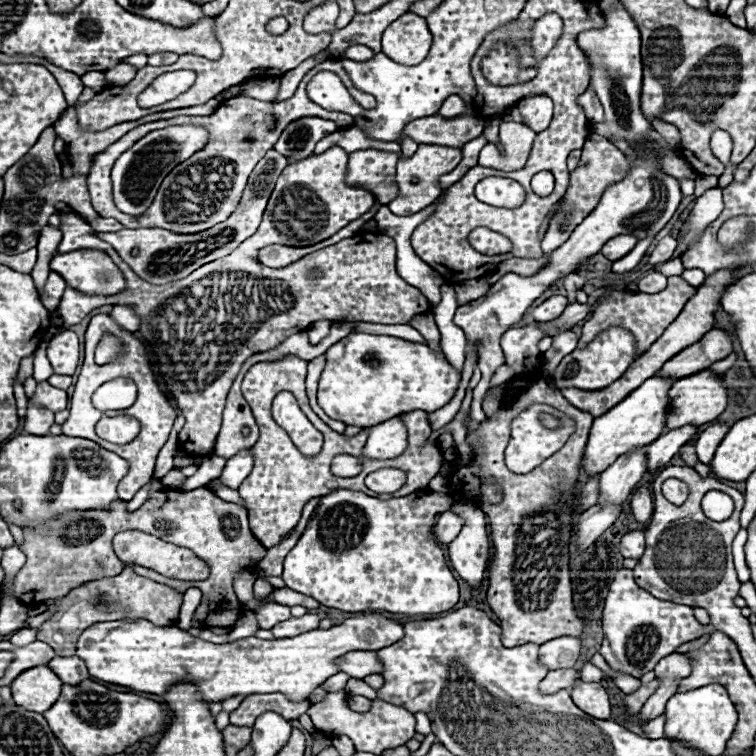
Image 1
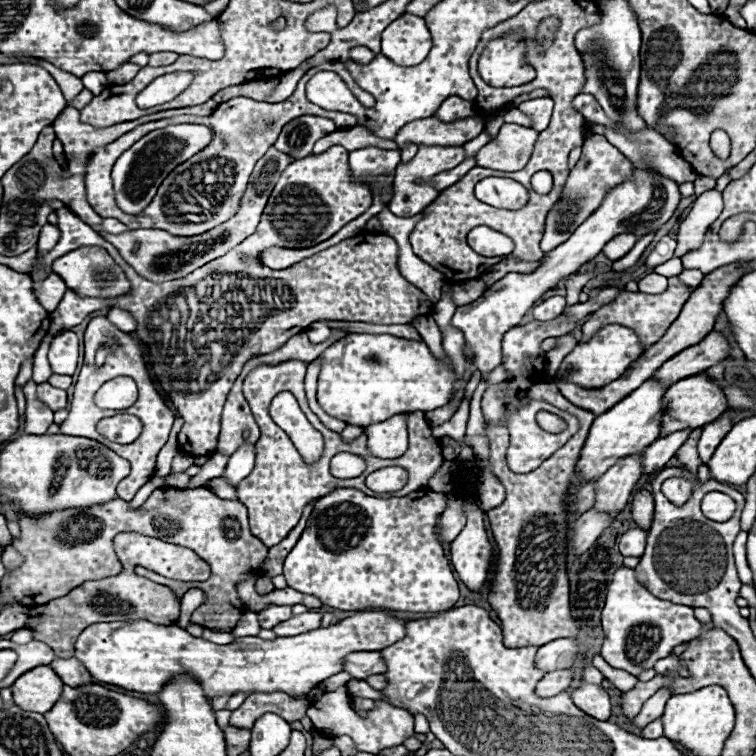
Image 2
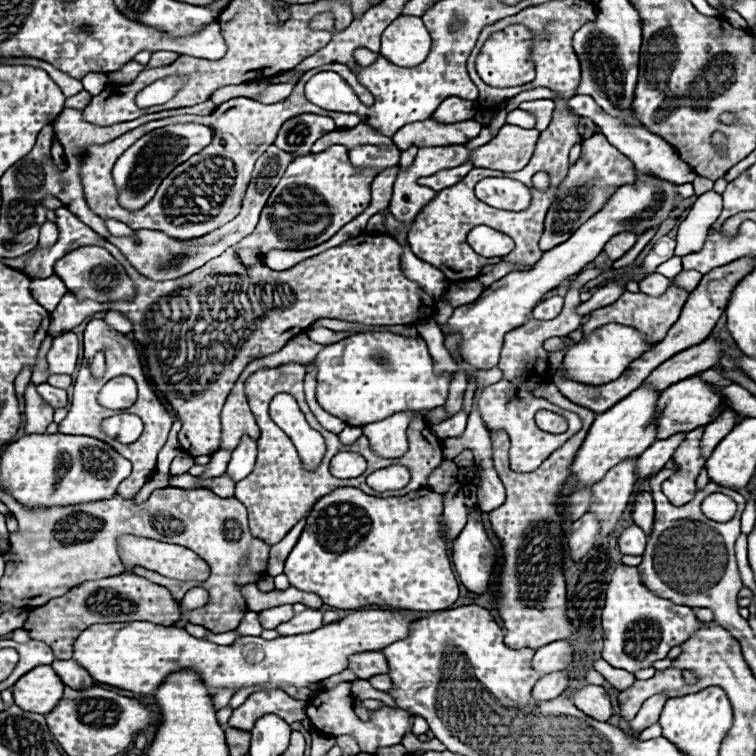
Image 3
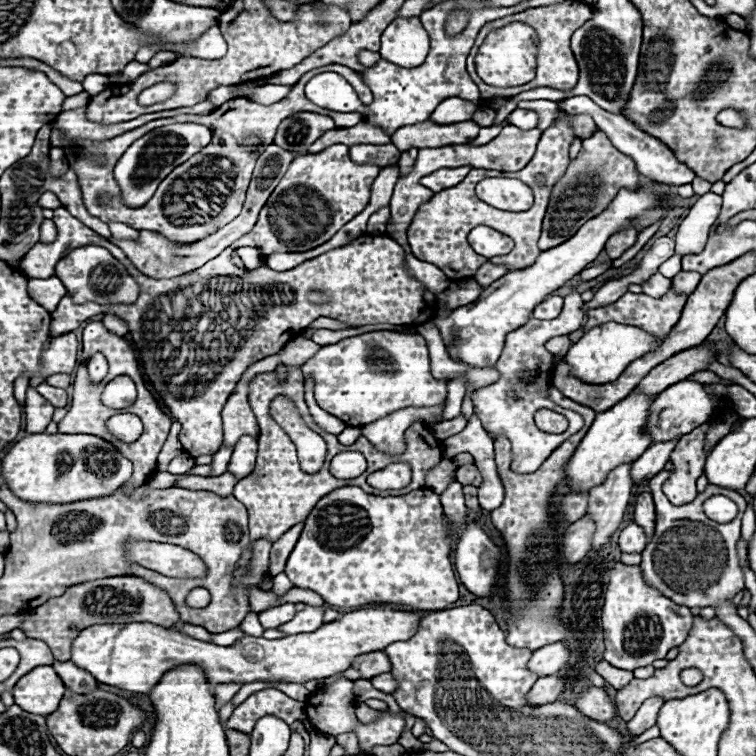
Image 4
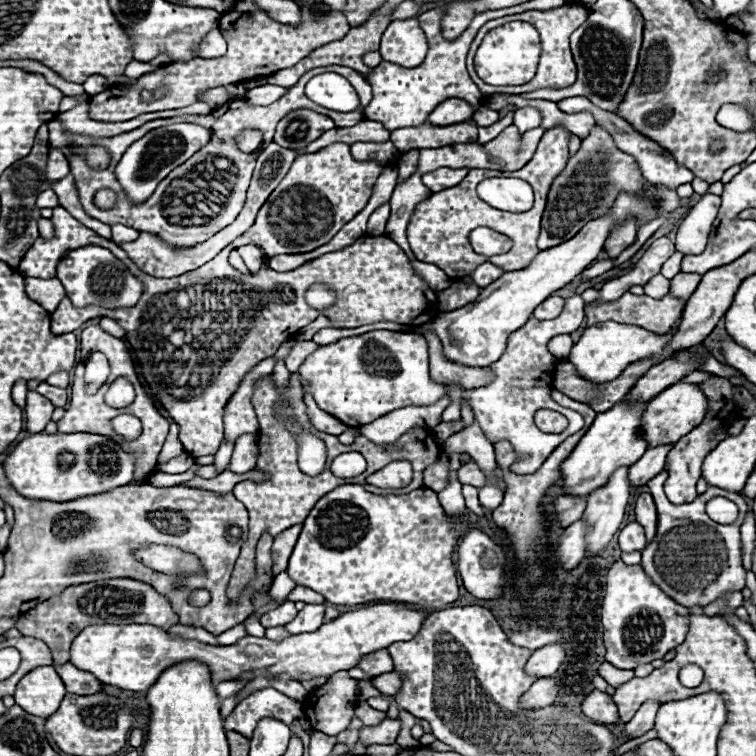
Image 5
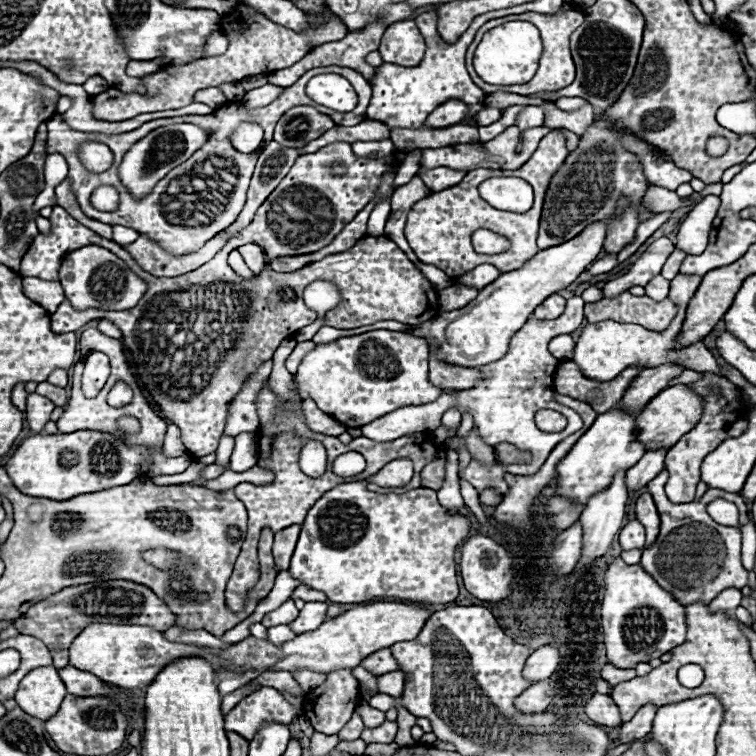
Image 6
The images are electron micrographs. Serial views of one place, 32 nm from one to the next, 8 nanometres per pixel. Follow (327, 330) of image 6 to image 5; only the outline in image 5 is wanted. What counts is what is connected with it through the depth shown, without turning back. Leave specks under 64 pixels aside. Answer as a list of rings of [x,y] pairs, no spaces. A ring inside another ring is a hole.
[[[362,326],[362,328],[356,328],[356,330],[346,330],[346,328],[322,328],[314,334],[314,342],[320,344],[320,346],[326,346],[326,344],[334,344],[342,338],[350,338],[350,336],[360,336],[364,332],[370,332],[368,326]]]

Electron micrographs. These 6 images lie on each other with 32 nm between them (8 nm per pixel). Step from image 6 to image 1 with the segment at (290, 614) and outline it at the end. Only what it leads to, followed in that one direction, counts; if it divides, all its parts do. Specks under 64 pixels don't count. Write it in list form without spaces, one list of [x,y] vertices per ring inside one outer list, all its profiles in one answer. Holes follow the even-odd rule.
[[[266,600],[266,602],[262,602],[262,604],[254,610],[254,616],[256,616],[256,622],[258,622],[260,628],[270,630],[274,624],[290,618],[290,608],[278,604],[278,602]]]

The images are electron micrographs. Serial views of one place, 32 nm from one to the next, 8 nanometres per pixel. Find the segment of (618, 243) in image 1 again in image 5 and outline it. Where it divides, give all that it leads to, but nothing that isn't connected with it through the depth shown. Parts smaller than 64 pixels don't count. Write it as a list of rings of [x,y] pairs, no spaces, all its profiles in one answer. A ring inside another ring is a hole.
[[[626,220],[622,226],[614,228],[610,232],[610,238],[606,240],[606,252],[610,258],[616,258],[622,250],[626,250],[636,240],[636,224],[634,220]]]

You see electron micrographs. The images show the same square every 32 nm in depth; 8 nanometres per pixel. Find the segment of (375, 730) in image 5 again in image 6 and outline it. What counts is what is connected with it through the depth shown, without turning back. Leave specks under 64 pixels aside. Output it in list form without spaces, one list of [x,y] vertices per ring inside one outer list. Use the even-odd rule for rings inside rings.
[[[386,720],[376,728],[364,728],[360,738],[366,744],[372,744],[372,742],[376,742],[376,744],[392,744],[394,738],[396,738],[396,732],[398,732],[398,722]]]

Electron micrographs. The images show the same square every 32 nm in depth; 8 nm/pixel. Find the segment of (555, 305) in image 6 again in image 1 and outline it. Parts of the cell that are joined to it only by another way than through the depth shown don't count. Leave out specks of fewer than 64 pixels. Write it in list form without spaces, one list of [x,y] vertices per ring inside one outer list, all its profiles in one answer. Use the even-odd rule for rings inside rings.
[[[552,296],[544,304],[540,304],[540,306],[536,306],[532,310],[532,318],[538,320],[538,322],[554,320],[554,318],[558,318],[562,314],[562,310],[566,308],[566,304],[568,304],[566,296]]]

